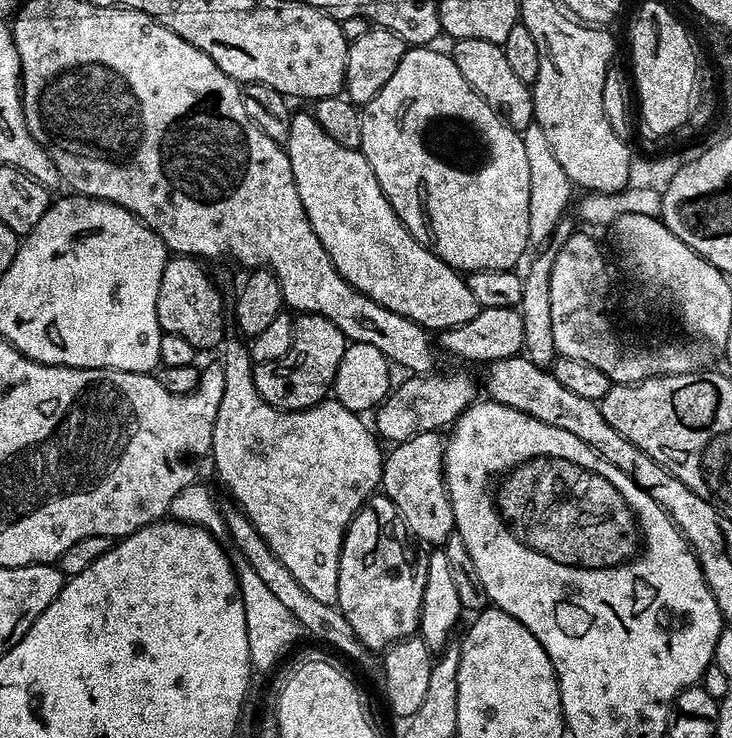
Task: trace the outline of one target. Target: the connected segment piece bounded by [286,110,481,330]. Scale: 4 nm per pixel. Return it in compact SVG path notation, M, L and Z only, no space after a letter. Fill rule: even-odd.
M299 110L292 114L286 151L294 170L298 198L302 198L302 206L306 210L306 218L314 234L318 234L318 242L322 242L326 254L330 254L338 274L346 278L350 286L366 294L366 298L378 302L378 306L394 310L394 314L404 316L429 330L462 326L480 313L480 303L474 294L470 294L467 279L449 264L442 262L442 258L438 258L430 249L420 245L410 230L406 230L398 214L394 214L386 194L382 194L382 186L378 186L378 178L374 178L374 170L370 170L370 162L366 162L360 151L338 146L338 142L334 142L334 138L330 138L330 134L318 126L311 111Z

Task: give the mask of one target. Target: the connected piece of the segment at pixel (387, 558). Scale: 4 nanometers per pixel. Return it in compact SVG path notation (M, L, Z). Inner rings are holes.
M373 494L369 496L368 501L364 503L360 509L358 510L358 514L354 514L354 518L350 522L350 526L346 530L346 534L344 535L344 545L342 546L342 550L340 551L340 569L338 570L338 598L336 599L336 604L339 606L339 608L342 610L342 614L346 618L346 622L350 622L350 626L354 630L354 634L364 643L365 648L369 650L377 650L376 648L380 648L379 650L387 650L391 644L396 644L400 640L406 640L409 636L413 635L419 629L420 627L420 607L422 606L422 590L424 589L424 581L421 579L421 577L418 575L417 569L416 572L414 569L412 569L412 564L410 561L408 561L408 556L406 553L404 553L404 544L402 541L399 540L398 537L392 536L392 531L395 530L397 524L398 528L398 517L396 515L396 507L394 506L394 502L390 502L390 498L388 496L385 496L383 494Z

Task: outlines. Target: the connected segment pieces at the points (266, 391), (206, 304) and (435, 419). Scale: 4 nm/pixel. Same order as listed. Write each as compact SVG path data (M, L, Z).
M300 314L293 323L293 342L284 357L268 364L253 367L254 386L258 394L270 406L284 412L301 412L313 408L329 395L334 374L338 374L338 362L348 349L349 341L344 339L342 330L324 316Z
M176 254L165 260L162 282L158 286L156 313L161 333L178 334L179 337L186 338L186 342L190 342L190 346L194 346L197 350L219 349L226 335L224 300L203 266L205 267L194 256Z
M464 372L453 376L437 374L412 374L395 385L388 394L388 399L375 409L375 431L379 439L392 444L414 438L423 432L440 432L455 424L456 419L477 399L476 384Z

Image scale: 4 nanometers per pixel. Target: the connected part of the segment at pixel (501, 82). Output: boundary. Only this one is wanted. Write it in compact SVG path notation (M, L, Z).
M466 38L457 40L451 45L450 55L454 66L458 66L462 78L470 82L474 91L485 100L495 112L507 120L508 125L517 130L523 130L532 125L536 119L534 114L534 102L532 90L529 85L517 78L514 70L506 62L506 54L501 45L494 42L486 42L482 38Z

